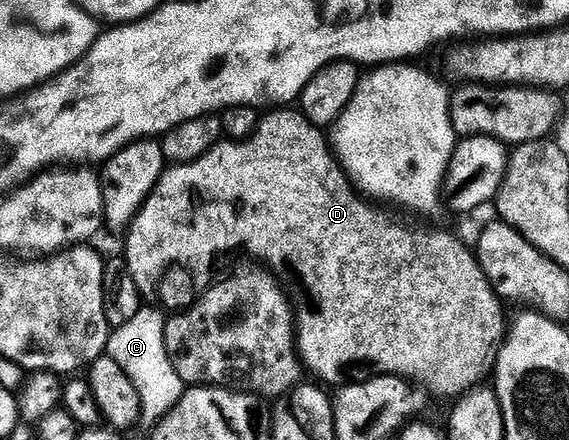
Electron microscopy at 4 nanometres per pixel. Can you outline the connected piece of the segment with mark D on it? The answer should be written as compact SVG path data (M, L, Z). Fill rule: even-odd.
M280 107L261 116L258 128L249 139L239 143L229 139L221 140L219 145L214 146L206 155L202 155L202 159L189 165L165 168L160 182L156 184L156 190L146 199L140 214L133 219L127 230L126 260L141 294L145 298L157 297L161 301L159 304L168 311L183 311L190 308L195 301L199 301L213 280L212 261L218 260L223 253L228 253L239 245L245 245L256 257L273 257L276 261L285 261L300 276L300 281L304 284L309 299L312 300L312 310L299 314L298 317L298 352L303 358L303 364L310 365L321 377L319 378L321 382L329 381L330 384L339 386L345 380L344 373L350 372L351 369L369 369L367 371L369 374L400 377L421 390L429 389L436 397L459 399L477 388L483 382L480 380L495 370L496 357L506 336L505 306L492 290L492 284L482 271L475 252L471 248L467 249L458 238L451 237L448 233L411 233L398 222L391 221L386 214L379 213L375 207L377 208L375 204L365 200L348 180L348 174L330 148L325 130L310 119L306 119L304 114L295 108Z

